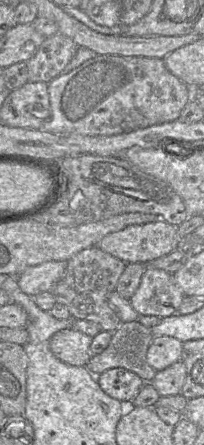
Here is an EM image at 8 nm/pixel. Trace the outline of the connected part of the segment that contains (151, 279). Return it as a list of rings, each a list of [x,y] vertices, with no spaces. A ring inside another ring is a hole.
[[[146,268],[130,303],[139,315],[164,318],[178,314],[184,297],[173,274],[161,269]]]

